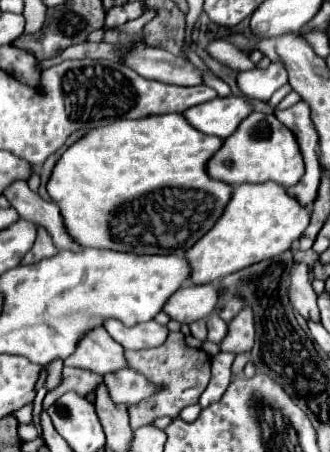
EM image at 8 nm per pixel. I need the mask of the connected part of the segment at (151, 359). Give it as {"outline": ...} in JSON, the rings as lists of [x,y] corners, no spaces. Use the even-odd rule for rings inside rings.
{"outline":[[[169,332],[167,340],[157,348],[147,348],[147,350],[137,350],[137,352],[127,350],[125,354],[127,354],[129,366],[137,370],[139,374],[143,374],[147,382],[159,388],[151,398],[145,398],[137,402],[135,406],[129,406],[129,418],[131,418],[133,430],[145,424],[153,424],[161,416],[177,418],[185,406],[197,404],[199,396],[207,388],[209,374],[211,374],[211,356],[201,348],[189,348],[181,332]]]}

